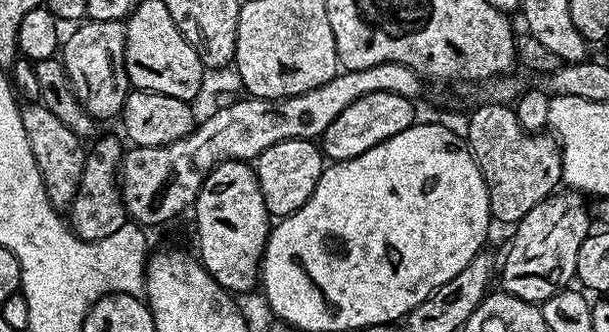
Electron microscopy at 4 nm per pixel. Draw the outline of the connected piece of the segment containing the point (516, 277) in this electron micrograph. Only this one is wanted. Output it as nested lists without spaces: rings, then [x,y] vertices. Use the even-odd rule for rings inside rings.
[[[554,192],[535,204],[535,208],[516,223],[513,243],[505,254],[505,263],[499,266],[500,289],[504,293],[540,304],[574,281],[579,248],[591,233],[589,210],[585,207],[587,198],[584,193],[561,193]]]

